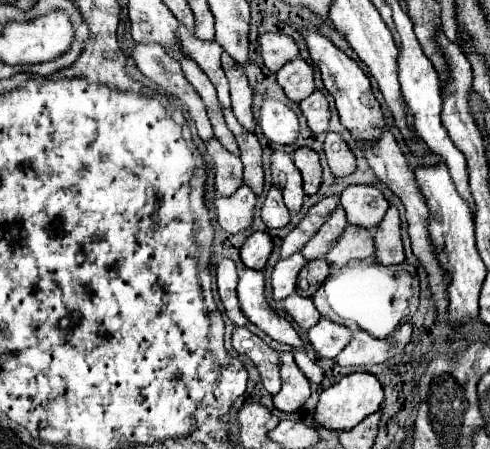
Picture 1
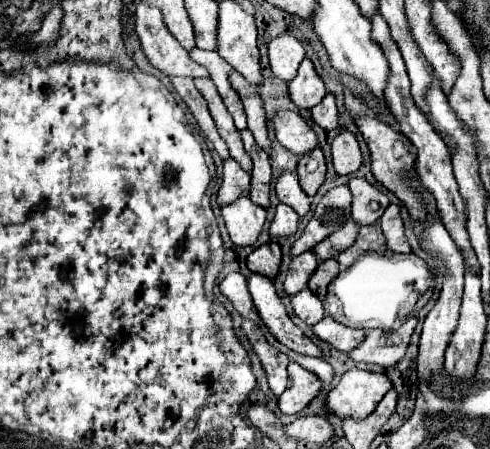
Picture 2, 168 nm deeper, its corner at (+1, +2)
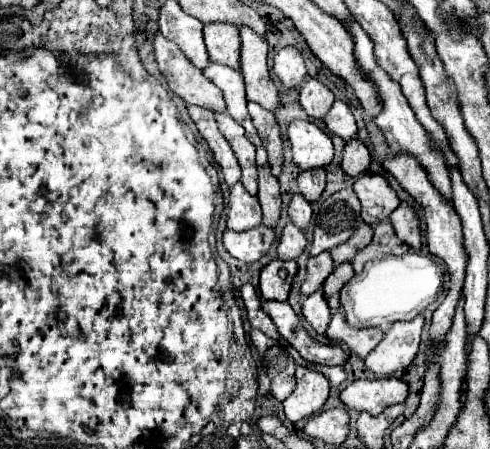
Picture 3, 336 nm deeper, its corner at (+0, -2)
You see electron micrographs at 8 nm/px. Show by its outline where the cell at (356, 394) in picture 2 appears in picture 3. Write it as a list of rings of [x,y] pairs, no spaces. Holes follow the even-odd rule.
[[[398,378],[382,380],[356,380],[348,384],[340,400],[354,410],[364,410],[378,416],[390,404],[400,404],[408,396],[408,384]]]

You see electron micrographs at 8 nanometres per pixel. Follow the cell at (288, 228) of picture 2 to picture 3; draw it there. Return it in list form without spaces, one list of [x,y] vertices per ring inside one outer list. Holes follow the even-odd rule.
[[[292,222],[284,226],[280,244],[278,244],[278,258],[280,260],[296,260],[306,248],[306,236],[298,230]]]

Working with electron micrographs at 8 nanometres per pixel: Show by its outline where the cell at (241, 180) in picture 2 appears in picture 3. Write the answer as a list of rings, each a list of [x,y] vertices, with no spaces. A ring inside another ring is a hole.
[[[238,182],[230,188],[230,208],[228,208],[228,230],[244,232],[262,224],[262,210],[258,198],[250,196]]]

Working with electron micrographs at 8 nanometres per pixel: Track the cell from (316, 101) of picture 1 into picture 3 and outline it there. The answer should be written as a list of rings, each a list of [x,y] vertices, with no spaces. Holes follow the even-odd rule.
[[[342,100],[334,102],[330,112],[324,116],[324,124],[332,134],[340,136],[342,140],[350,140],[356,136],[356,120]]]

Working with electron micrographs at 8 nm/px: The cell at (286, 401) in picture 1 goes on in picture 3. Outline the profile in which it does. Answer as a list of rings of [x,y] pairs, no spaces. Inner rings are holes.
[[[298,366],[296,390],[282,402],[286,418],[290,422],[298,422],[302,418],[314,416],[314,412],[318,412],[324,406],[328,394],[330,394],[330,382],[326,380],[324,374]]]

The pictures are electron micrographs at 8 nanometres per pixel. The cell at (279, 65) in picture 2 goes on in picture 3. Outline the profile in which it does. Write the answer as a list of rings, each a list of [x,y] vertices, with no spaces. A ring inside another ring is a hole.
[[[292,46],[282,48],[274,56],[274,72],[286,88],[296,88],[306,78],[306,66],[302,54]]]

